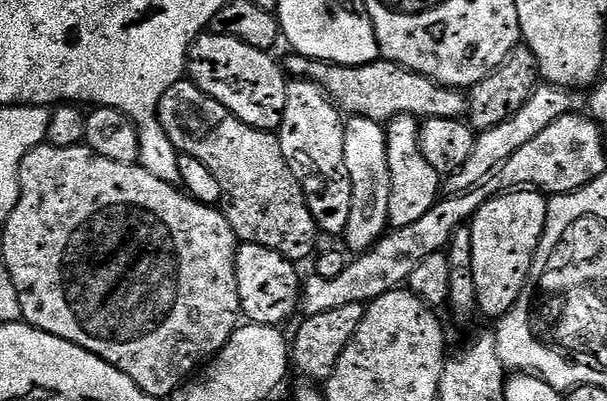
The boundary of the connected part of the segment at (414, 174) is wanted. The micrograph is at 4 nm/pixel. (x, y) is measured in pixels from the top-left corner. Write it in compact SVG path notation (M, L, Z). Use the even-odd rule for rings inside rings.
M411 115L395 117L386 127L387 133L387 161L389 162L389 174L391 175L391 193L389 194L389 224L392 229L409 226L409 222L417 222L425 210L435 205L441 196L441 177L439 173L425 162L425 158L419 149L419 126L420 121Z

